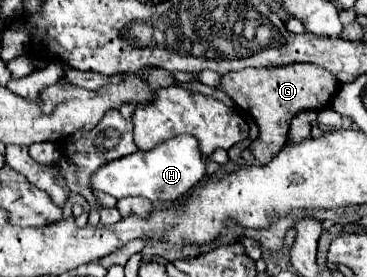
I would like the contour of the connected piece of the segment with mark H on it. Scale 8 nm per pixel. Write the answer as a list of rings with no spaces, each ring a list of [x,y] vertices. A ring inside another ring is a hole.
[[[177,135],[153,147],[151,151],[135,151],[129,157],[121,157],[117,161],[107,163],[93,175],[91,183],[95,189],[105,191],[117,199],[141,195],[153,203],[173,203],[199,181],[203,181],[205,175],[207,175],[205,157],[201,155],[197,139],[193,135]]]

